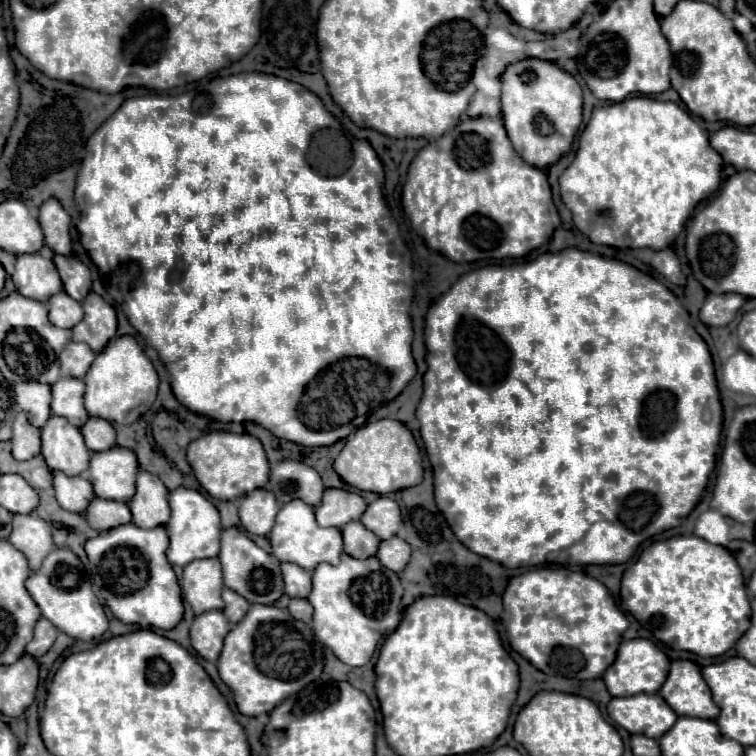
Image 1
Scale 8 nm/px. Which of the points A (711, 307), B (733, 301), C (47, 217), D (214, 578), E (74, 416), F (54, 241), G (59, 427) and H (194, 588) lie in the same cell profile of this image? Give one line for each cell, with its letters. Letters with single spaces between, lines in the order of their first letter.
A B
C F
D H
E
G

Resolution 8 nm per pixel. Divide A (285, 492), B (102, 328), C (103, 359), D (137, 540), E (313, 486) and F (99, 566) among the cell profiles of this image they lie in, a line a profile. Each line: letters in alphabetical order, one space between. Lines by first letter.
A E
B
C
D F

